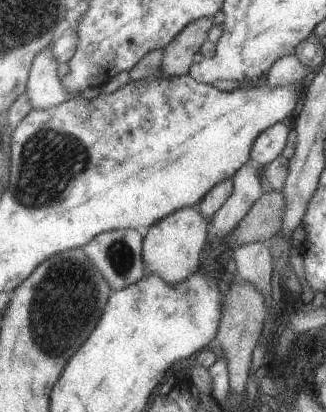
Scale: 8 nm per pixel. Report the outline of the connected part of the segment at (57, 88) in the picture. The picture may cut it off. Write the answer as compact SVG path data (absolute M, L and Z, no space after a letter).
M53 44L46 48L36 58L31 70L27 96L33 110L47 110L78 96L96 99L100 94L103 94L100 87L85 89L79 94L70 94L65 88L63 78L60 78L60 74L58 74L59 61L55 58L53 50Z

